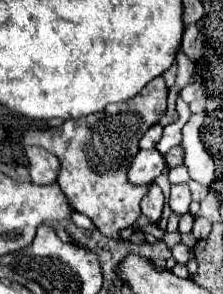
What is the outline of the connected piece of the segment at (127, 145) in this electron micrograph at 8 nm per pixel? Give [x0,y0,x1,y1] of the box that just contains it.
[24,77,166,239]

